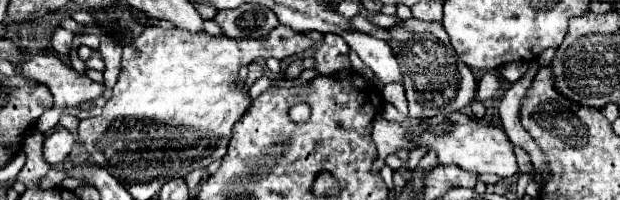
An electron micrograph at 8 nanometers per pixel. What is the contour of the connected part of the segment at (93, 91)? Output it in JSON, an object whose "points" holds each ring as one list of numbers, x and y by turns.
{"points":[[27,53,27,55,25,55,25,63,23,63,23,75,35,79,37,83,47,85,49,91,53,93,55,101,57,101,57,107,45,111,45,113,41,115,41,119,37,121,37,129,39,129,41,133,51,131,51,129,59,123,59,119,61,119,61,115,63,115,65,109,71,109,71,107,75,109,79,103,97,99,97,97,105,91,105,87,103,87,101,83,91,81,85,73,77,73,73,67,65,65,65,63,63,63,59,57,55,57,55,55,29,55,29,53]]}

